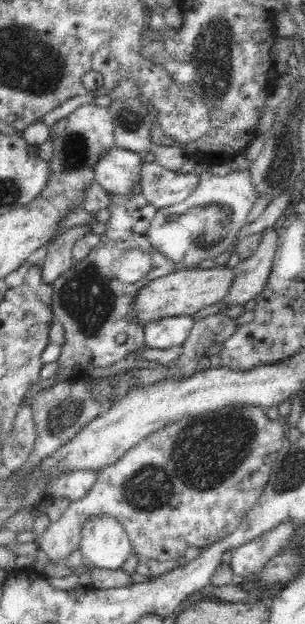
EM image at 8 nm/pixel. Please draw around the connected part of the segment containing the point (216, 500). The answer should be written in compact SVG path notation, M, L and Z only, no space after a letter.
M243 405L234 407L223 407L219 410L208 412L203 415L190 416L181 419L179 422L174 422L153 432L132 446L121 458L115 460L113 464L109 464L105 468L98 471L96 483L93 488L87 493L87 496L76 501L71 501L68 508L63 512L62 516L56 522L50 524L50 527L42 534L39 548L47 555L51 565L65 568L65 564L72 553L79 549L79 532L81 532L81 524L89 518L89 516L99 516L99 514L108 514L117 519L129 535L133 555L139 558L139 561L149 567L150 577L159 577L175 568L178 568L179 557L183 557L187 548L190 546L204 547L224 539L229 536L239 523L242 523L244 516L256 506L260 499L261 493L264 491L265 485L270 479L272 473L273 461L277 458L278 452L283 448L283 427L278 420L269 420L265 415L266 411L261 407L246 407Z

